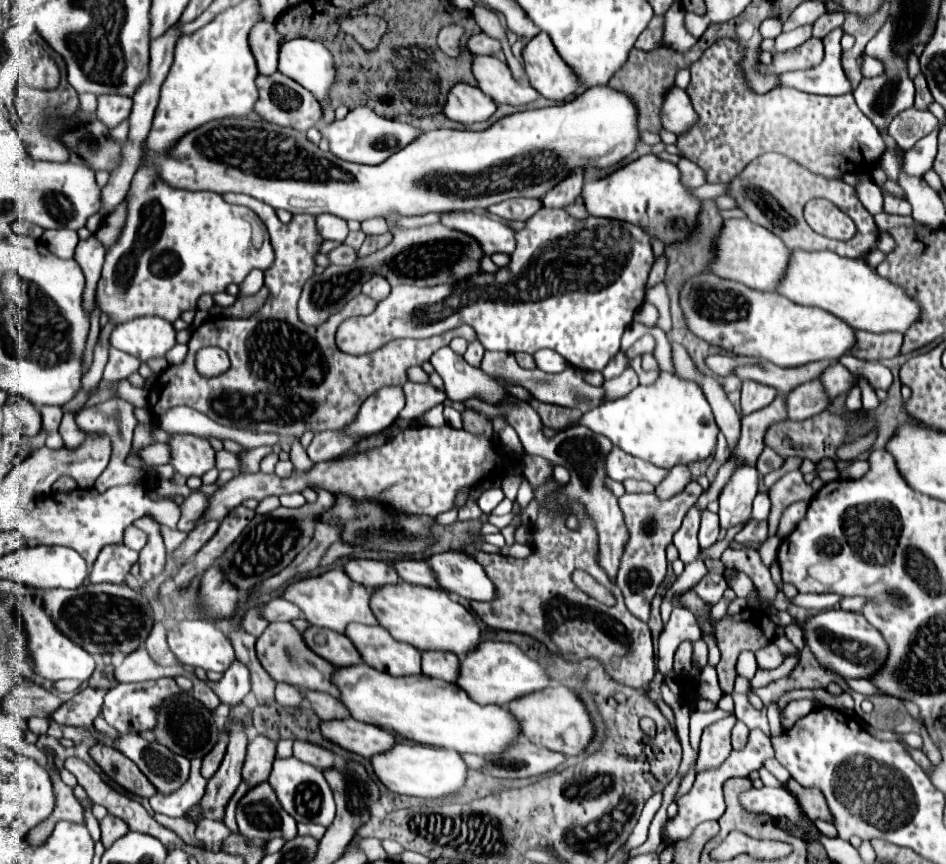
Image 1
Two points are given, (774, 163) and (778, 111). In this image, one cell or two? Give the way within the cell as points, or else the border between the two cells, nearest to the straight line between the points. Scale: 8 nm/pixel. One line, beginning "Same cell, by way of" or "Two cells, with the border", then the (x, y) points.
Two cells, with the border (728, 184), (752, 160), (772, 152), (785, 154), (808, 168), (809, 171), (825, 176), (827, 179), (840, 178)

